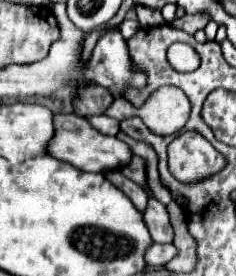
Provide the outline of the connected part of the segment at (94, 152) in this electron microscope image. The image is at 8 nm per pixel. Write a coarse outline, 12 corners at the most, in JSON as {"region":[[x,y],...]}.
{"region":[[56,113],[48,155],[80,171],[124,167],[124,141]]}

